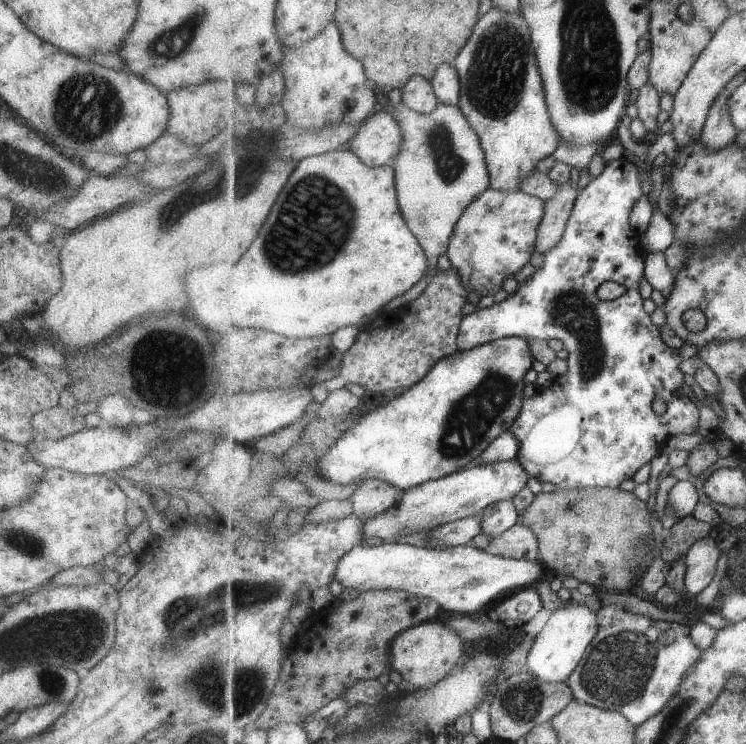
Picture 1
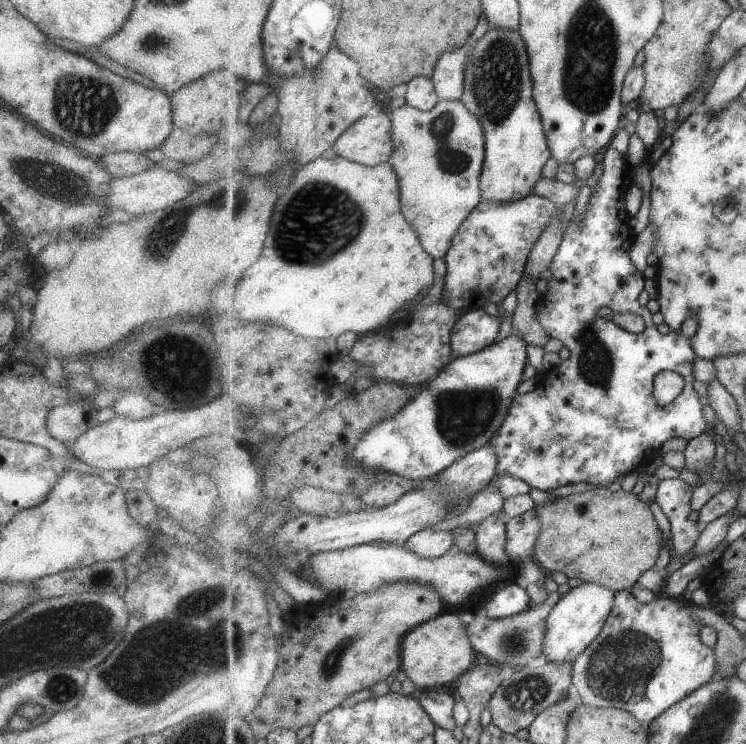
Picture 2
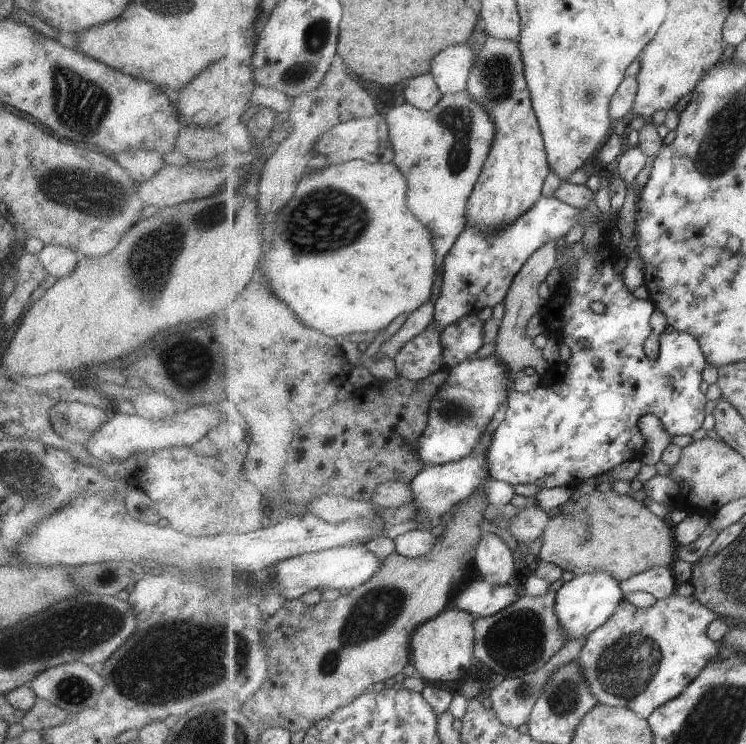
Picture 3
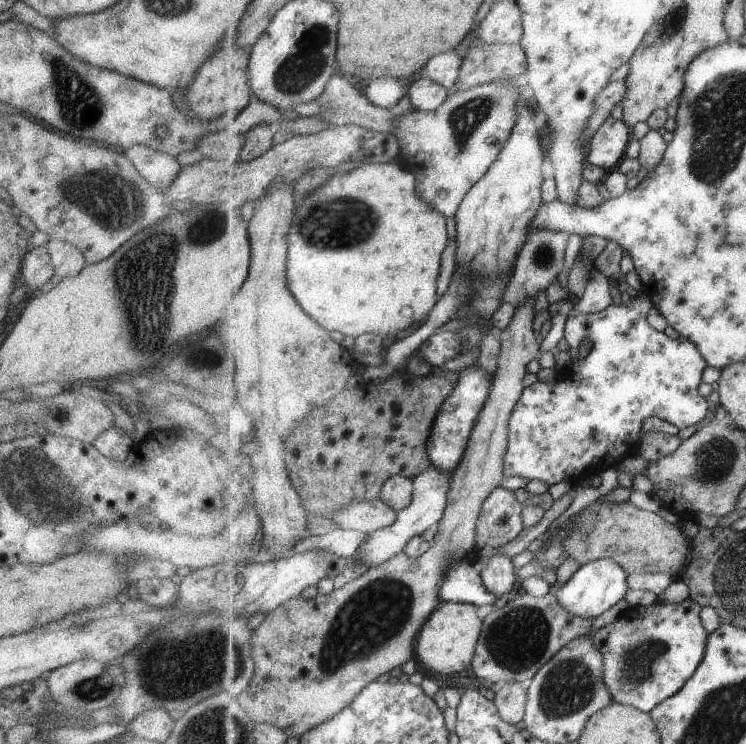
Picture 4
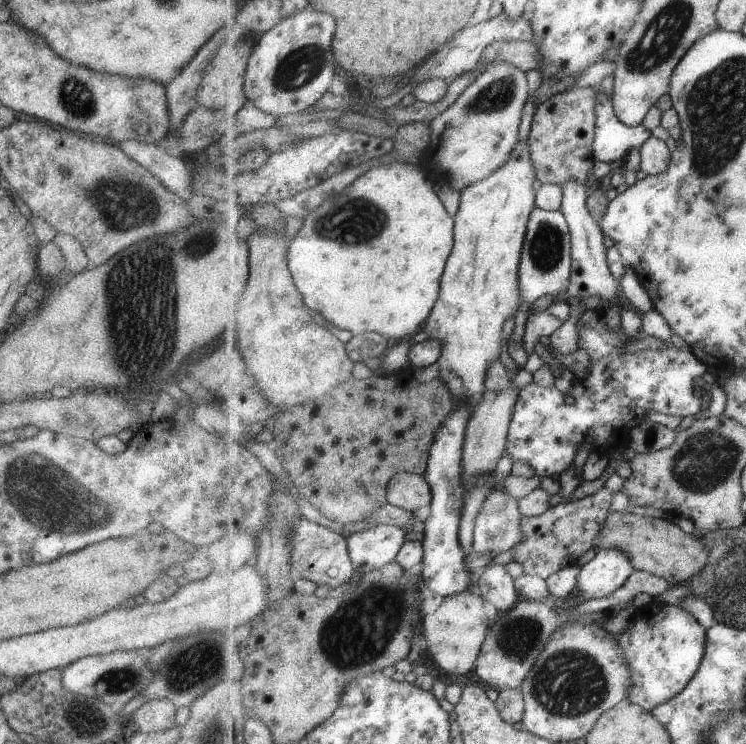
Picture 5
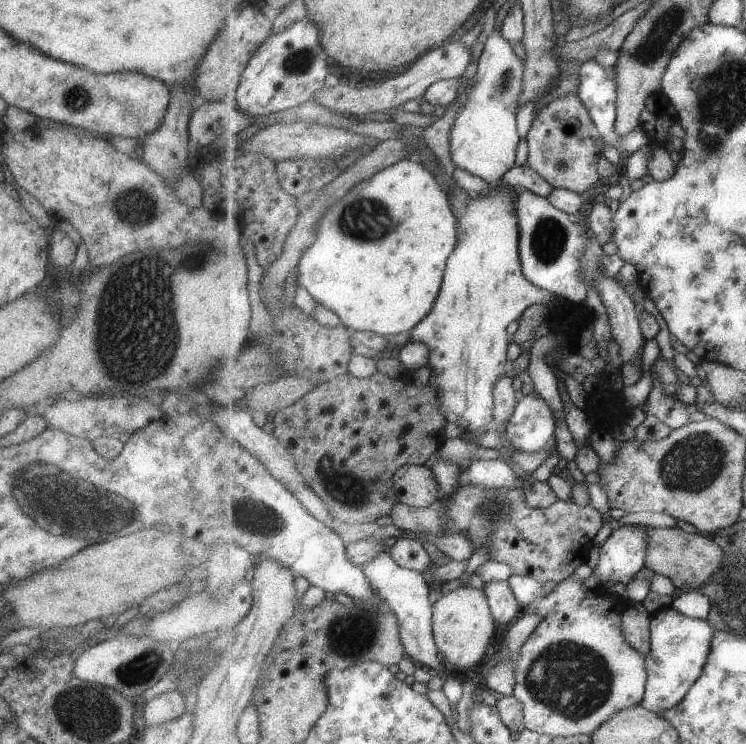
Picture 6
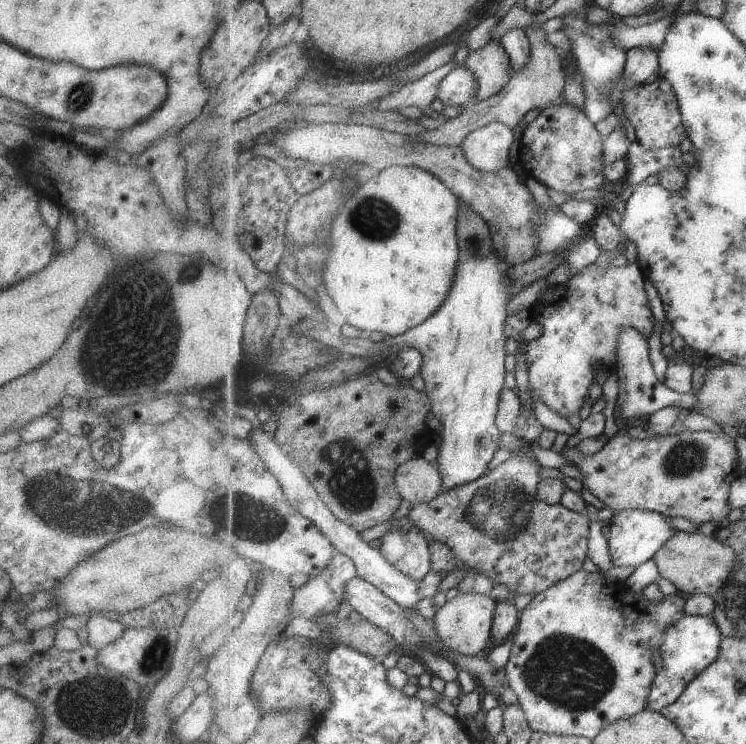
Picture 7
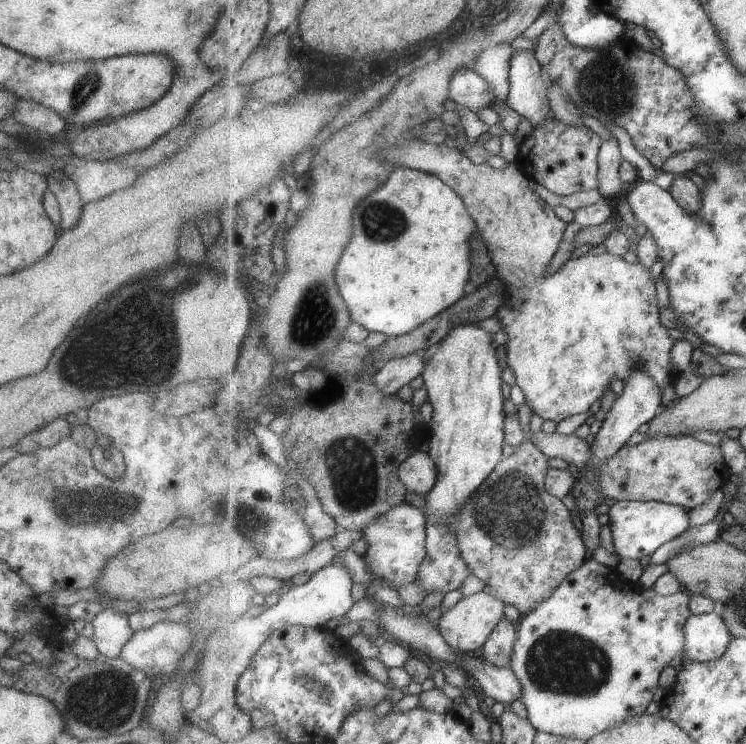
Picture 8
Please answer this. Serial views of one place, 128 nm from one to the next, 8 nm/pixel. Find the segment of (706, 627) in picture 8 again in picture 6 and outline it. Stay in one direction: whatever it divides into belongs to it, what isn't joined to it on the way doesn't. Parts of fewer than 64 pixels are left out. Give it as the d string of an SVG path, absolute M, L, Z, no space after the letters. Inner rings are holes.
M672 606L651 615L651 652L646 656L648 681L642 705L658 713L679 704L704 673L717 631L710 620L685 616Z

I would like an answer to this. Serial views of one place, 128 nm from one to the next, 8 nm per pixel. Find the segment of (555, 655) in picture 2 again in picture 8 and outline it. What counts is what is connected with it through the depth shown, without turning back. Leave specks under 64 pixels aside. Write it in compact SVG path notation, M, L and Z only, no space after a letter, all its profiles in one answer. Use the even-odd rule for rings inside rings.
M653 501L620 502L611 507L609 522L614 540L614 548L620 559L641 560L661 548L665 542L681 536L690 528L689 508L685 510L679 504Z

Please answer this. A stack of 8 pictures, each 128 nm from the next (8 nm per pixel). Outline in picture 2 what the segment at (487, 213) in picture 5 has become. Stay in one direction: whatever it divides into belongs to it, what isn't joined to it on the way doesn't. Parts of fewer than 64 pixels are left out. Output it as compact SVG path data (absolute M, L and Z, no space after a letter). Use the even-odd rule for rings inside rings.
M492 28L477 42L465 71L465 106L481 120L485 130L486 159L481 174L483 201L519 202L535 195L545 164L552 157L541 111L533 90L533 70L527 42L520 29Z

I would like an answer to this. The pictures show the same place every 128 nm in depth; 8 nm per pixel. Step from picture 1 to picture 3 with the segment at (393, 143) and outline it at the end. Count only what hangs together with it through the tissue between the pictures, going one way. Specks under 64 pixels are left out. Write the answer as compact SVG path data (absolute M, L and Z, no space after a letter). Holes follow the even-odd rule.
M381 112L371 116L371 118L359 118L359 120L352 120L335 126L317 140L315 150L317 150L317 154L325 156L330 164L349 162L353 159L363 159L368 163L393 163L396 157L389 125L386 116L381 116Z

